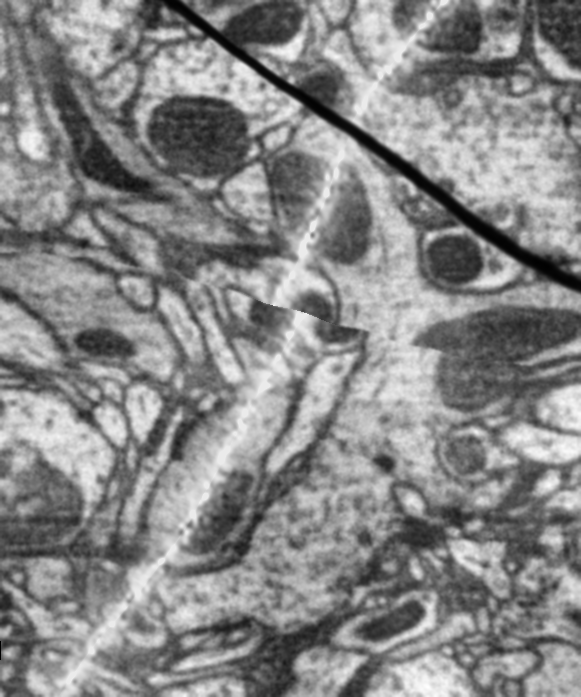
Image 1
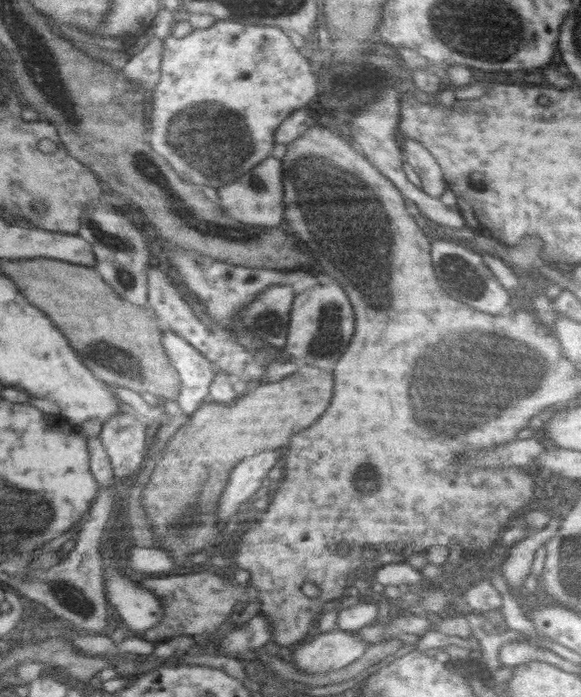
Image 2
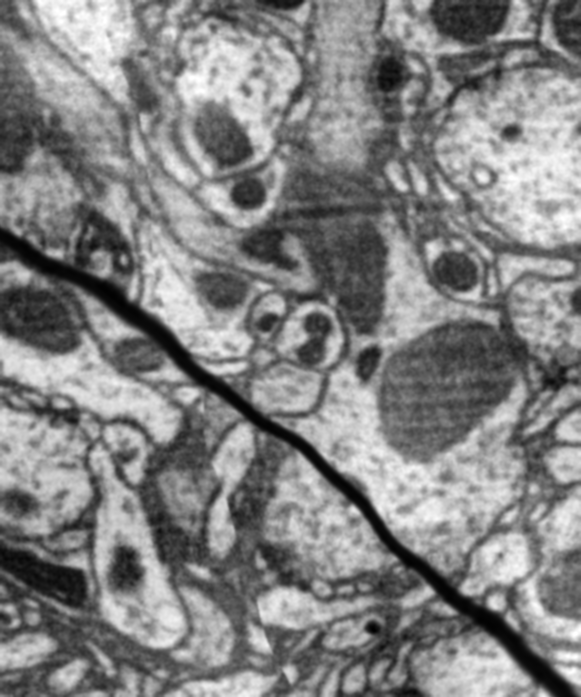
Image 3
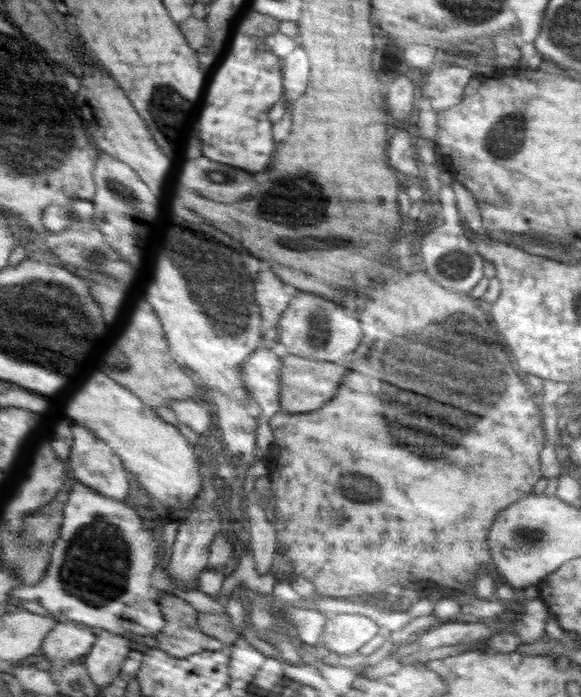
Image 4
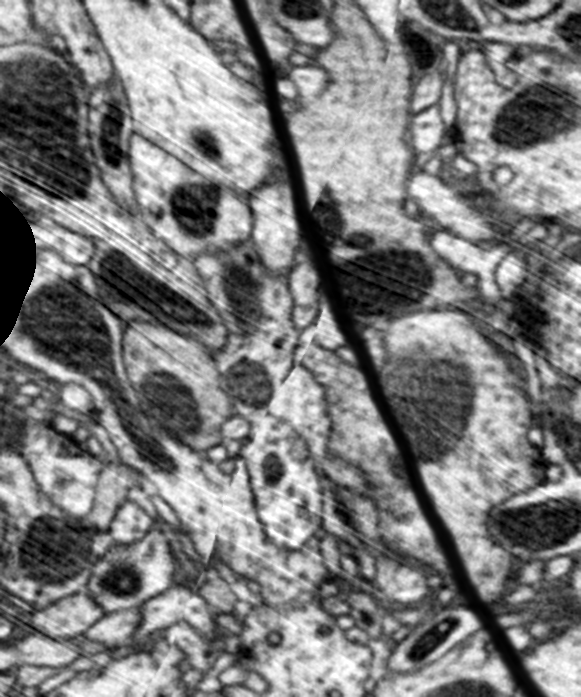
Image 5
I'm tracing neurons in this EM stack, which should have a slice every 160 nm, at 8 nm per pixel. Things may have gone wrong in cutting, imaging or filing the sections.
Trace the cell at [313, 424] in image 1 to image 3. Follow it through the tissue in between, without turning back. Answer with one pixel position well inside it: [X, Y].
[234, 456]

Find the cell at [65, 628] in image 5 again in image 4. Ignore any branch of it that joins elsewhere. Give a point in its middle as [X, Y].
[18, 634]

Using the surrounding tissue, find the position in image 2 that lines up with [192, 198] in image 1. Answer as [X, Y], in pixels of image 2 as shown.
[200, 214]

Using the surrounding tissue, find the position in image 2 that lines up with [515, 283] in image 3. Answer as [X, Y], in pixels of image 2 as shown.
[520, 291]

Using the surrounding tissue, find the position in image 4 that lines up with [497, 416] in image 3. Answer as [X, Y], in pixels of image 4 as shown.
[502, 406]

